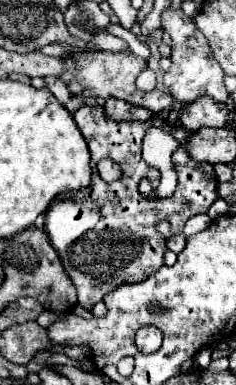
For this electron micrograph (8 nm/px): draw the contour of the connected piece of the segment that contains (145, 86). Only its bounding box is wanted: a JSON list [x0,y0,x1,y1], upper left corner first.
[138,69,156,91]

